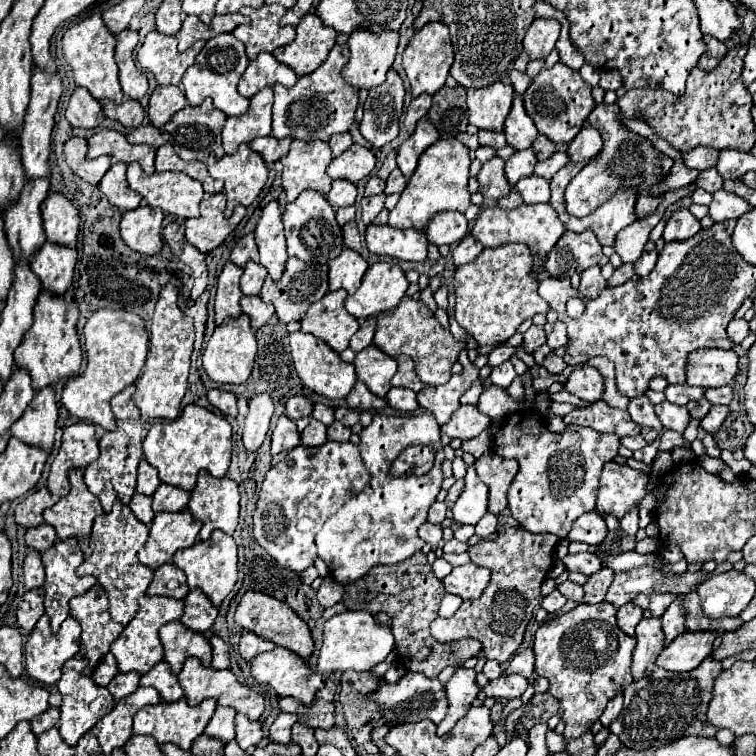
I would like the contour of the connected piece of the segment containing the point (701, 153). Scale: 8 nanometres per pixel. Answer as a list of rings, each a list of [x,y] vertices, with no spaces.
[[[697,146],[689,152],[683,152],[681,154],[683,158],[683,164],[687,168],[693,168],[693,170],[707,170],[707,168],[713,168],[717,164],[717,158],[719,158],[719,152],[715,148],[707,148],[707,146]]]

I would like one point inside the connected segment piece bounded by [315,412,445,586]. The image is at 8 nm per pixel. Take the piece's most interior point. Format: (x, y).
(378, 526)

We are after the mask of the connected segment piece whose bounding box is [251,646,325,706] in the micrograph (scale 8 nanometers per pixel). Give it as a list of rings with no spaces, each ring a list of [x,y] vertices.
[[[281,646],[255,656],[251,674],[257,682],[273,686],[281,698],[291,696],[305,706],[313,704],[315,694],[325,686],[323,674],[313,672],[303,658]]]

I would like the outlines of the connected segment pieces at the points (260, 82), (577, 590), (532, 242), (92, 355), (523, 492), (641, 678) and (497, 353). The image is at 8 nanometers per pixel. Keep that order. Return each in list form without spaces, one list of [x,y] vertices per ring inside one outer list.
[[[261,52],[255,60],[249,62],[247,70],[243,72],[243,76],[239,80],[237,90],[239,90],[241,96],[251,98],[265,86],[273,86],[273,84],[293,86],[295,82],[297,82],[297,76],[295,76],[295,72],[291,68],[277,62],[273,58],[273,54]]]
[[[563,582],[561,586],[559,586],[559,592],[567,598],[567,600],[581,600],[583,598],[583,588],[579,586],[579,584],[573,584],[573,582]]]
[[[521,204],[517,210],[501,210],[495,208],[483,208],[471,228],[471,234],[485,246],[495,248],[505,242],[521,242],[529,246],[533,256],[539,256],[539,268],[543,266],[549,250],[555,246],[555,242],[563,236],[565,228],[561,226],[561,220],[557,218],[557,212],[551,204]]]
[[[109,308],[95,312],[87,320],[83,334],[85,334],[87,366],[83,374],[67,380],[61,400],[73,416],[91,424],[99,424],[105,430],[115,430],[115,416],[111,412],[109,402],[117,392],[121,392],[123,388],[127,388],[137,380],[145,364],[149,334],[145,330],[145,322],[137,314]]]
[[[519,410],[503,420],[501,430],[495,434],[491,442],[491,450],[501,458],[515,458],[519,462],[519,472],[509,486],[507,500],[509,500],[509,510],[513,518],[521,524],[521,528],[533,534],[549,532],[549,534],[557,534],[559,538],[567,538],[571,524],[581,514],[595,510],[599,476],[603,466],[615,460],[619,450],[619,438],[615,434],[603,434],[603,432],[595,432],[593,428],[581,428],[581,426],[567,426],[563,432],[549,432],[547,426],[541,422],[539,414]]]
[[[643,618],[637,624],[637,644],[633,650],[633,682],[625,688],[625,704],[621,714],[609,724],[609,732],[619,736],[631,750],[661,748],[689,734],[715,736],[717,728],[707,722],[707,708],[713,698],[713,682],[721,674],[721,662],[713,656],[705,658],[693,671],[668,672],[655,664],[659,648],[665,648],[665,634],[661,630],[661,618]]]
[[[499,346],[489,354],[489,366],[499,366],[503,362],[507,362],[511,356],[515,356],[517,346]]]

